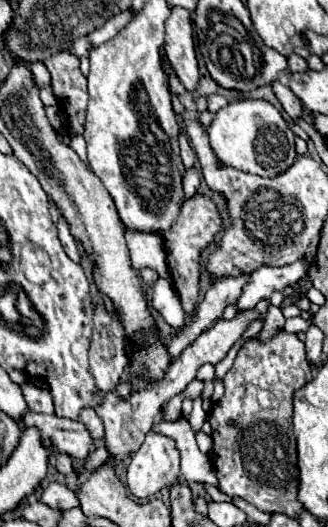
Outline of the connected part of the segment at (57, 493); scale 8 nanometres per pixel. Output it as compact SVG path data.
M60 482L48 484L48 488L42 494L42 502L50 504L52 508L62 508L62 510L70 510L70 508L80 506L76 492L70 490L68 486L60 484Z

